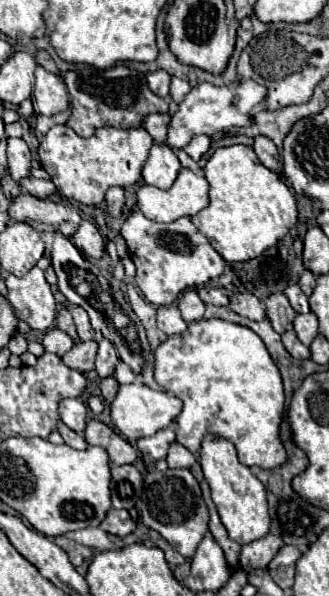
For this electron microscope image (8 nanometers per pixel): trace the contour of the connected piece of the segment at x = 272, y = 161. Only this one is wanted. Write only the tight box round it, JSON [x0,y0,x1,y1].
[253,137,279,171]

